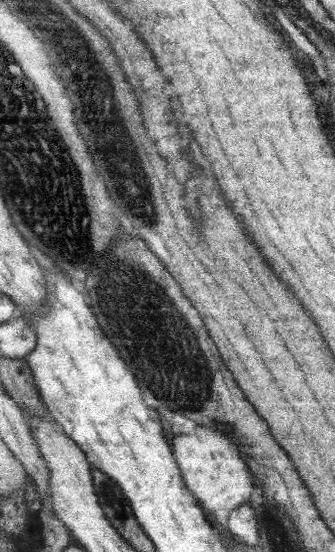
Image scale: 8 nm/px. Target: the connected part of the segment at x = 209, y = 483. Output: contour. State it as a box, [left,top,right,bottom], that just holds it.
[172,426,256,512]

